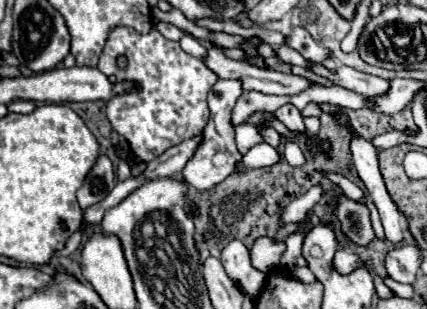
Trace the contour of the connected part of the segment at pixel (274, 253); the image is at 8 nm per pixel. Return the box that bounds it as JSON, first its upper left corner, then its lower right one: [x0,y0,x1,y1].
[252,237,286,271]

